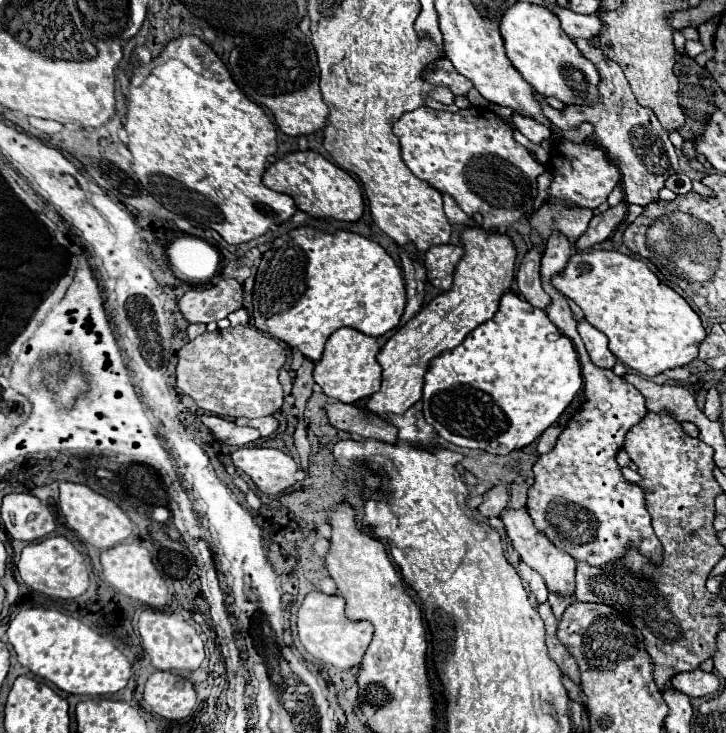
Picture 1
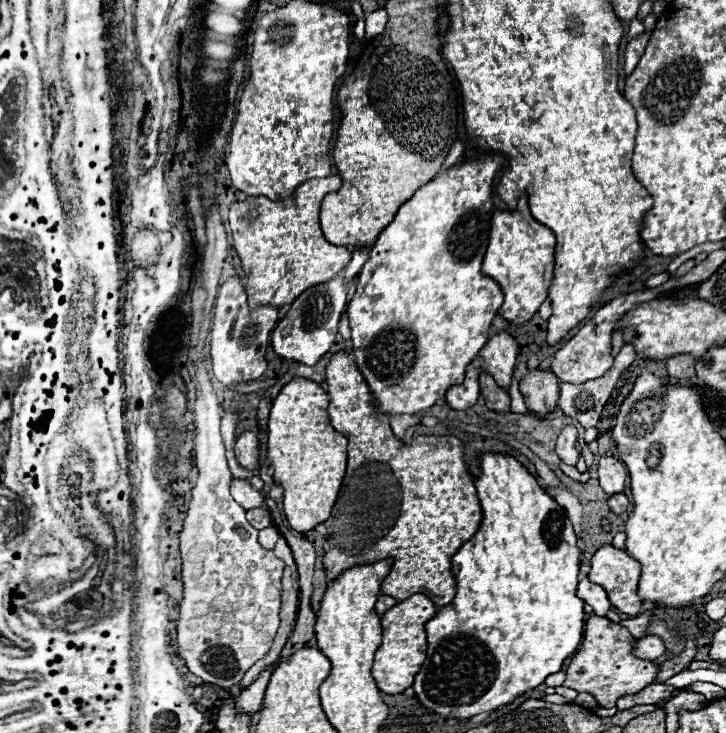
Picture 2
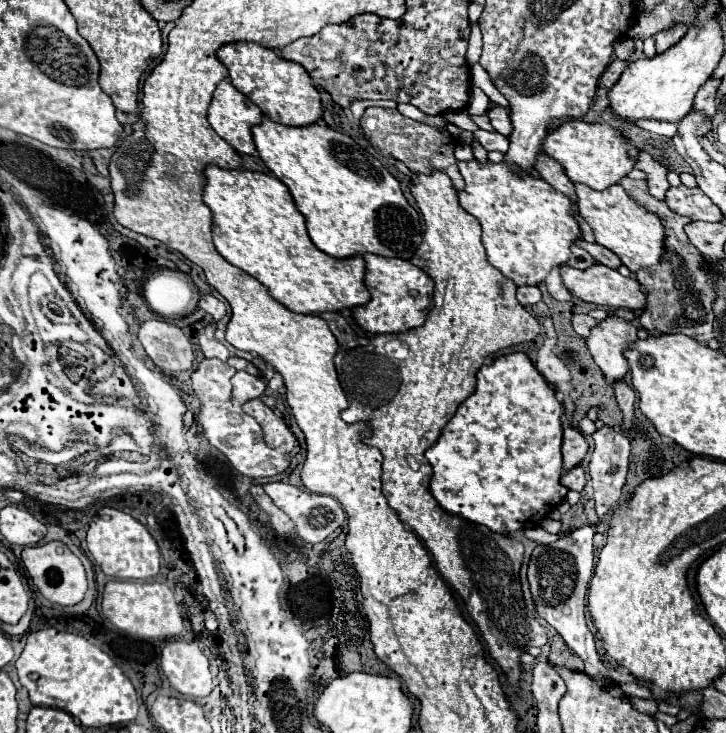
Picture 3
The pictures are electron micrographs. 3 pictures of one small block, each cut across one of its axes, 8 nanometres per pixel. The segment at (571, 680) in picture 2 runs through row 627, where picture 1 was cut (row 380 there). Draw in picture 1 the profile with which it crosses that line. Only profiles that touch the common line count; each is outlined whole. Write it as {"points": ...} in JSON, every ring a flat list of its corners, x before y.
{"points":[[552,234,542,256,542,288,552,298,546,306,548,318,574,342,578,350,588,400,572,416,556,446,536,460,534,484,528,488,526,510,532,516,534,526,576,562,606,566,622,560,630,550,638,550,652,564,660,564,664,550,650,526,644,488,628,482,616,462,616,454,624,446,626,432,646,414,644,396,634,386,628,386,620,376,614,376,612,370,602,372,602,368,596,368,592,360,588,360,582,338,576,332,576,320,572,318,568,300,552,286,552,278,566,268,570,256,572,244,566,236]]}

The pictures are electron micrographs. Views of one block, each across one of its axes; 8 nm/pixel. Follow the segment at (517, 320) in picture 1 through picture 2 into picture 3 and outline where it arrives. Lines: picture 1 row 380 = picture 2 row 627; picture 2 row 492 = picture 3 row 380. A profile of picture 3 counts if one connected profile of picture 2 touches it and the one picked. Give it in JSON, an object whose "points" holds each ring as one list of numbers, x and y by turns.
{"points":[[512,352,484,364,478,372,476,392,466,398,448,426,444,426,438,442,426,450,426,458,434,468,430,492,442,508,456,512,466,520,484,524,494,532,514,532,528,522,536,524,538,516,546,514,566,498,566,488,560,486,562,474,562,404,556,398,554,386,538,372,534,362,524,352]]}

